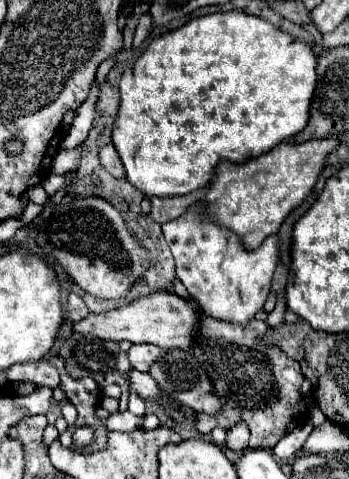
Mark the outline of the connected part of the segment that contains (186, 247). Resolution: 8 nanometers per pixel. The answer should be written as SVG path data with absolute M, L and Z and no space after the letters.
M198 202L182 216L162 224L162 232L176 260L178 280L208 316L226 322L248 322L258 310L262 310L280 260L278 234L268 236L256 250L248 250L238 234L218 226Z

